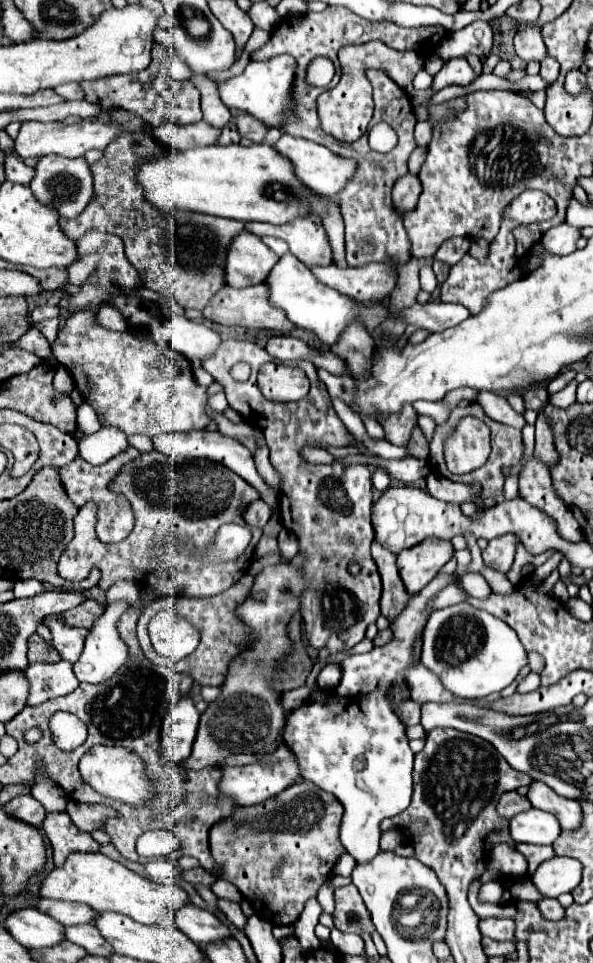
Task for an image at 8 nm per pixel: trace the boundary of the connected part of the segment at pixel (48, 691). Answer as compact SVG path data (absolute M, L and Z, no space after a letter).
M34 662L24 674L30 686L26 700L28 706L36 706L48 698L64 696L80 684L72 672L72 664L68 662Z

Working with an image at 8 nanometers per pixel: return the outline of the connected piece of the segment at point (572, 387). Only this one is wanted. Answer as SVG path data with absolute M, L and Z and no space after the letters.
M572 380L566 388L562 388L560 392L556 392L556 394L552 394L550 396L550 402L554 402L556 406L560 406L560 408L566 408L566 406L570 406L570 404L574 404L576 402L576 380Z

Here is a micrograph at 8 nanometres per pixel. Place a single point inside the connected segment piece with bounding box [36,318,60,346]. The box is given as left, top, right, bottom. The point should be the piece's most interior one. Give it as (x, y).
(50, 328)

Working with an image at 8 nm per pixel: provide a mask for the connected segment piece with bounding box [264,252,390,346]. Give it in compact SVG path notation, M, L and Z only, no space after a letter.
M290 252L284 254L276 266L270 270L268 278L264 280L264 284L268 286L268 302L274 306L274 308L280 308L284 310L286 318L300 326L300 328L306 328L306 330L312 330L316 332L316 336L326 342L326 344L334 344L340 336L340 332L360 320L366 324L366 328L372 332L376 326L380 326L388 316L390 316L390 310L388 310L388 304L370 304L370 306L364 306L324 284L320 284L312 272L296 258L292 256Z

